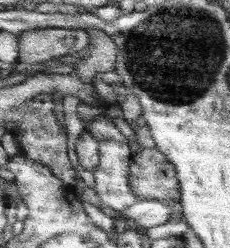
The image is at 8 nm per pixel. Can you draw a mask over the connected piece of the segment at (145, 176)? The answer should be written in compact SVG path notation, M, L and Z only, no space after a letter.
M145 149L133 155L135 195L141 201L161 201L171 207L173 219L183 215L179 203L179 173L177 167L157 149Z

